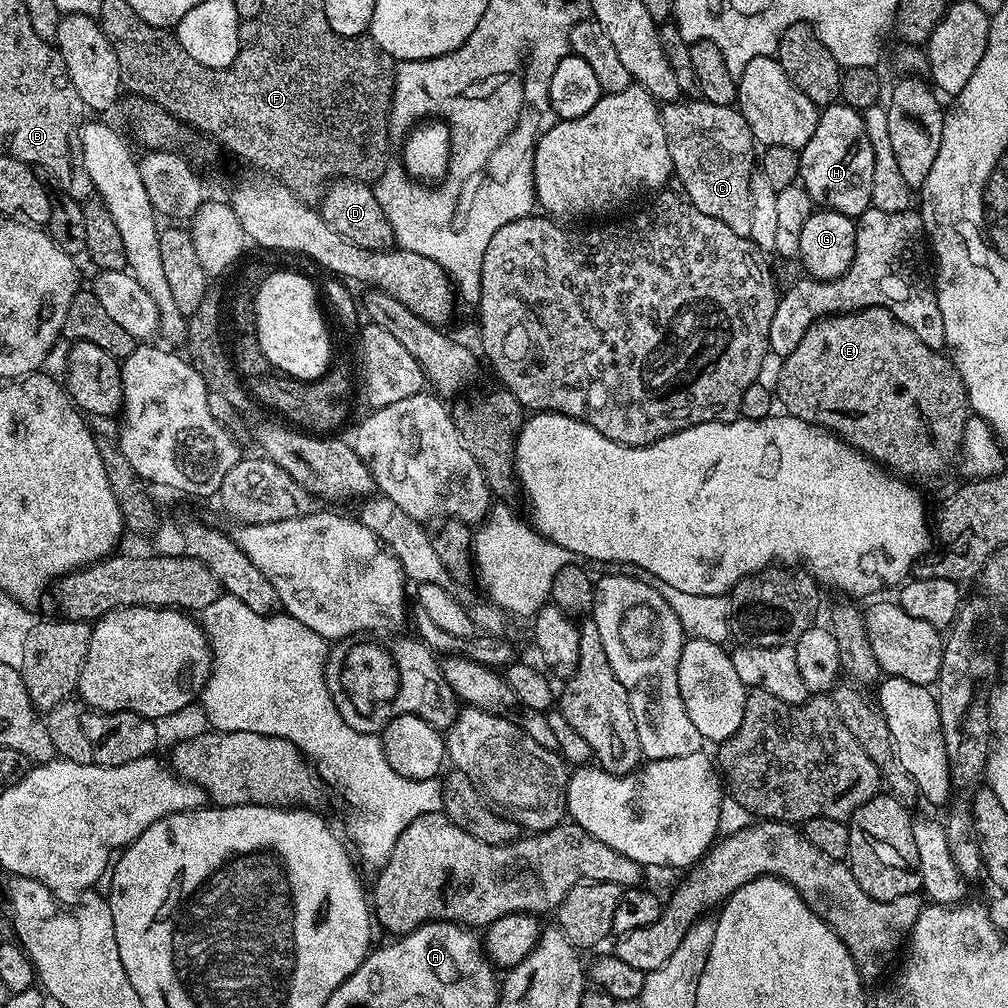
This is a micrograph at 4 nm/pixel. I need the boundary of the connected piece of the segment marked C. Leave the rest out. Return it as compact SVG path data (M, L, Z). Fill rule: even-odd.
M681 98L661 107L660 121L670 146L672 171L689 202L702 214L726 222L734 234L749 237L750 182L758 164L758 145L739 107L714 106L703 98Z

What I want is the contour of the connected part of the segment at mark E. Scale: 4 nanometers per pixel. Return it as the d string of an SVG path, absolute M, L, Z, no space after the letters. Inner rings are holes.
M863 308L857 312L839 312L837 316L823 316L816 320L802 334L802 342L794 346L794 350L789 356L783 357L780 368L780 377L774 383L774 396L785 413L796 416L800 420L805 420L807 424L815 424L816 427L831 430L835 435L841 437L845 444L861 452L869 460L875 460L877 464L883 466L887 471L901 477L916 480L928 480L931 476L940 476L952 463L957 463L962 452L964 443L964 427L970 419L970 409L968 407L968 392L964 389L964 382L960 378L960 372L956 365L941 349L926 346L914 330L908 326L902 326L894 314L890 314L888 308Z

